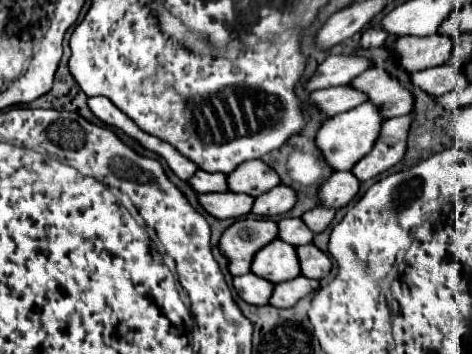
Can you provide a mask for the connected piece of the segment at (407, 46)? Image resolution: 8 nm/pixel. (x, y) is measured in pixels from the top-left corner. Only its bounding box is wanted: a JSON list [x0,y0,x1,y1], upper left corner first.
[394,33,456,73]

